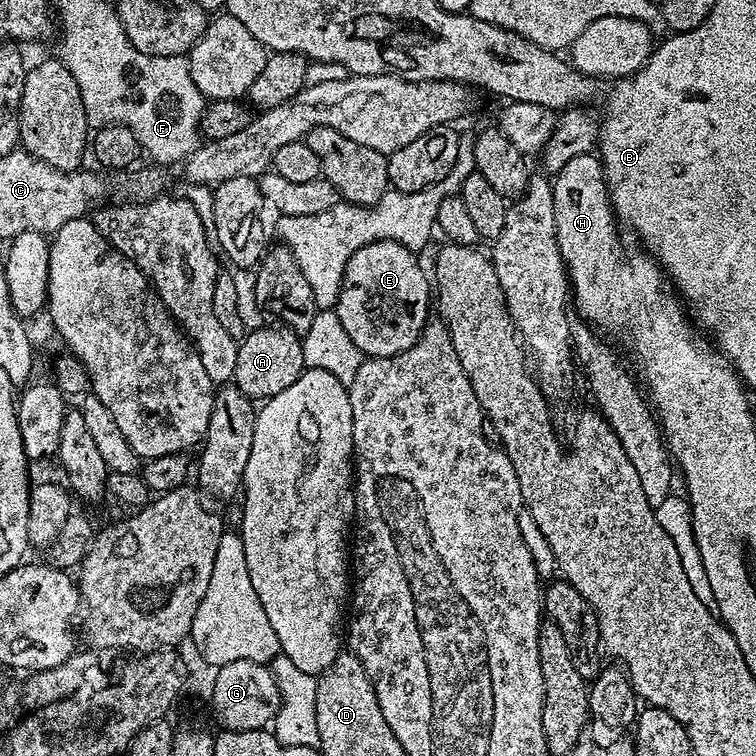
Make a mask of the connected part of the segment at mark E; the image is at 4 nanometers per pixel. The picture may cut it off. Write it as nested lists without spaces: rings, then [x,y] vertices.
[[[381,238],[364,244],[348,257],[340,278],[340,292],[336,295],[334,311],[338,322],[342,322],[342,330],[350,334],[350,342],[358,346],[361,354],[403,352],[413,344],[426,320],[420,313],[428,308],[426,278],[423,270],[416,265],[417,257],[399,239],[388,239]]]

